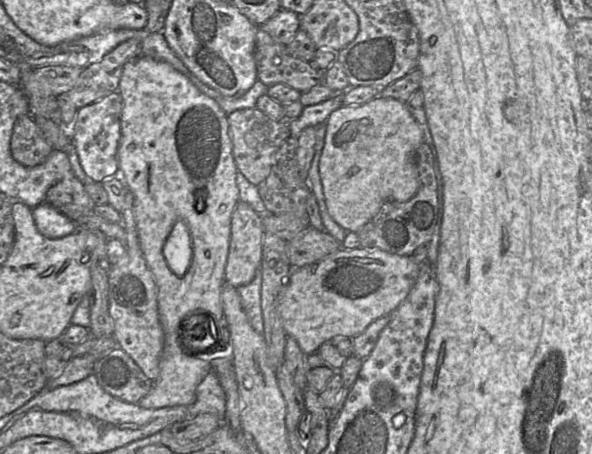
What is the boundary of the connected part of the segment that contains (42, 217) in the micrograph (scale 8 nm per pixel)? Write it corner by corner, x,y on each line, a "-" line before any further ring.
48,202
32,208
32,215
38,231
50,239
62,238
77,229
77,225
72,220

